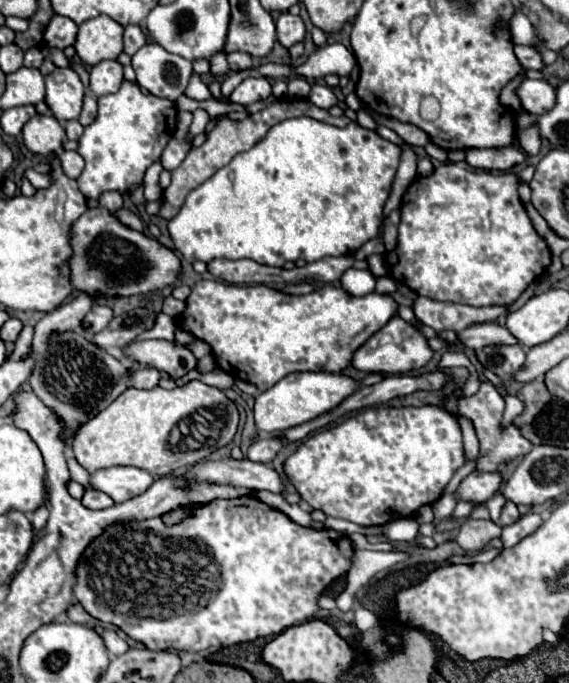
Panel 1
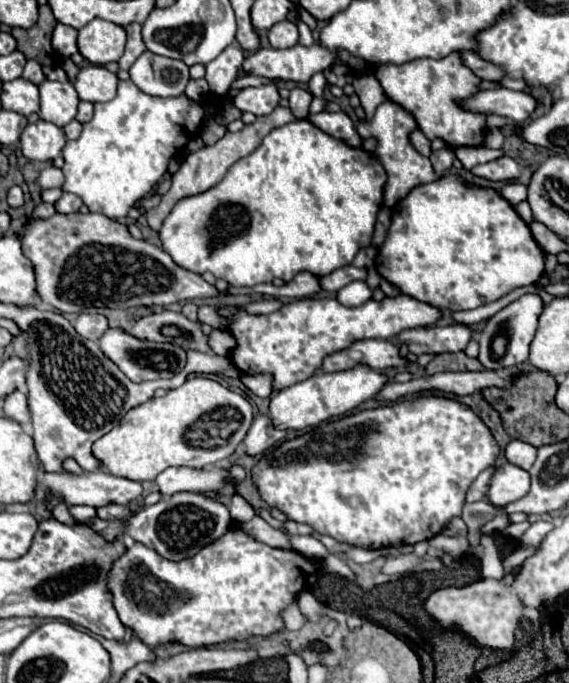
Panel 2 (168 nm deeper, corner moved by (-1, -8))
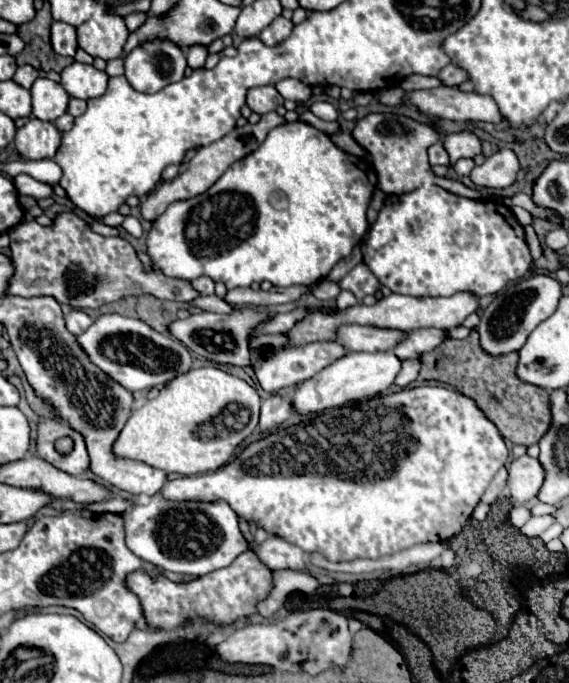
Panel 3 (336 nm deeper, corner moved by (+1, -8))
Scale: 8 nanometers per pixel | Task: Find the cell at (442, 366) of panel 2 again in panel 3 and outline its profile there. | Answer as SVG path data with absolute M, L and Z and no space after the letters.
M472 331L466 339L446 339L434 351L420 357L422 369L418 381L442 381L466 397L484 411L484 415L498 427L504 439L514 445L532 445L546 435L552 425L550 413L550 393L538 385L530 385L516 375L518 353L508 353L504 357L488 357L478 343L478 333Z

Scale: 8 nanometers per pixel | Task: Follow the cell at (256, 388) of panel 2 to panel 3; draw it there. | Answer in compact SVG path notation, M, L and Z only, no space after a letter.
M324 341L324 343L310 343L310 345L302 345L302 347L288 347L280 353L276 353L272 359L266 359L262 365L254 367L256 379L260 383L260 387L266 393L280 393L284 389L296 387L298 383L314 377L318 371L322 371L324 367L328 367L330 363L334 363L336 359L348 355L350 351L344 349L344 345L336 343L336 341Z

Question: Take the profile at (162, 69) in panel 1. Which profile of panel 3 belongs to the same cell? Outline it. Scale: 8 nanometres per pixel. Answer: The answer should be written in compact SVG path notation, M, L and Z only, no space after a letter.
M150 41L150 43L144 43L144 45L136 47L132 53L126 55L126 61L124 61L126 73L124 75L126 75L128 83L136 91L156 93L156 91L164 89L166 85L178 83L184 77L186 67L188 65L186 65L186 53L184 53L184 49L172 45L170 41Z

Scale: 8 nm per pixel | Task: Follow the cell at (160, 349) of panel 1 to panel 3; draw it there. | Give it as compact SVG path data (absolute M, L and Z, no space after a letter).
M100 315L88 331L78 335L78 341L88 357L100 369L104 369L104 373L120 381L130 391L144 391L156 385L164 385L180 373L186 373L192 365L190 351L180 345L180 341L154 331L140 319L122 315Z

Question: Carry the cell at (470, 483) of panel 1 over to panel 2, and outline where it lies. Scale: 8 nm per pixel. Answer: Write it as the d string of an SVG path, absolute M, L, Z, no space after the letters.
M504 463L502 467L496 469L492 477L488 501L496 507L504 507L512 501L522 499L528 491L530 491L530 473L512 463Z

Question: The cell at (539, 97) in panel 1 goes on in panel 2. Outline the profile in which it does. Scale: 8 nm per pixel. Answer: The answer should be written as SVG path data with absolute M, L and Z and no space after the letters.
M510 89L478 91L472 97L458 101L458 105L466 111L472 111L472 113L500 115L500 117L506 117L516 123L526 121L536 109L536 101L530 93L510 91Z

